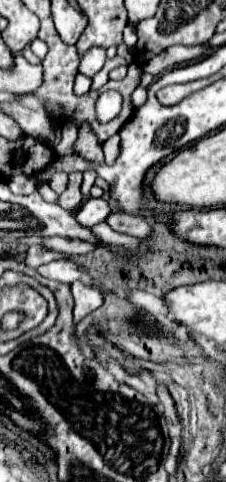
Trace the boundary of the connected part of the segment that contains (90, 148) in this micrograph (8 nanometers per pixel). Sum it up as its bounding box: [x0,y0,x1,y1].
[75,128,104,164]

